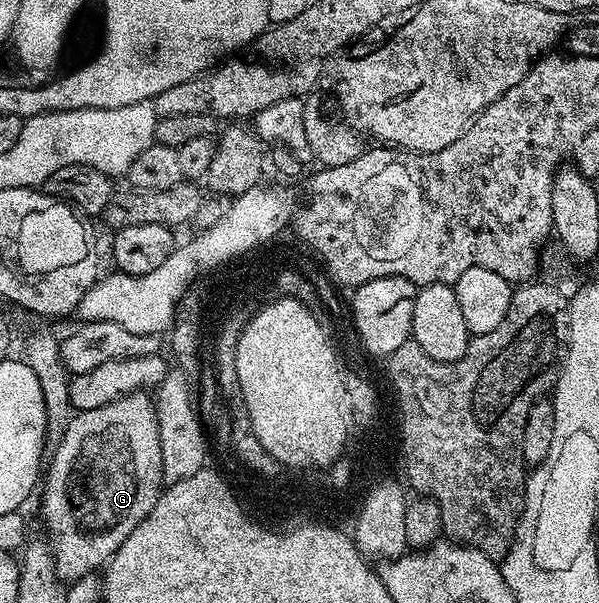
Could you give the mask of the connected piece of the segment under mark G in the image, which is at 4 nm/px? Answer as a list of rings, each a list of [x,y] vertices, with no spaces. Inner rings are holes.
[[[127,393],[100,409],[71,414],[69,423],[60,432],[62,440],[54,456],[51,459],[49,456],[41,488],[42,519],[50,534],[48,546],[54,557],[54,568],[61,576],[70,575],[71,580],[76,580],[105,568],[128,533],[132,533],[138,522],[153,509],[164,490],[155,400],[142,394],[146,393]]]

